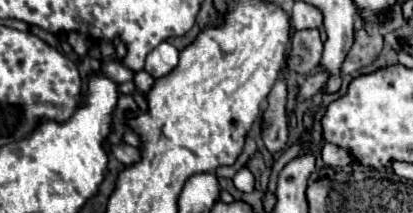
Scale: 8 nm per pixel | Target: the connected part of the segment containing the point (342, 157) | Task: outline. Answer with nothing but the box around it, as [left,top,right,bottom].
[321,143,351,167]

